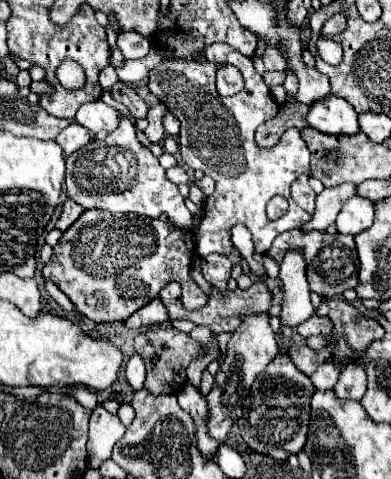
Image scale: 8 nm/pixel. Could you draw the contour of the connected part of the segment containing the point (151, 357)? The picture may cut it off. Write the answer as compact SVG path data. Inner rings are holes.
M171 325L155 327L155 329L147 329L147 331L137 333L135 351L143 357L145 367L147 367L147 379L145 379L143 387L149 389L153 395L177 393L187 381L187 377L185 377L187 365L193 359L197 359L199 355L203 355L203 347L199 343L195 343L187 333L183 333Z

